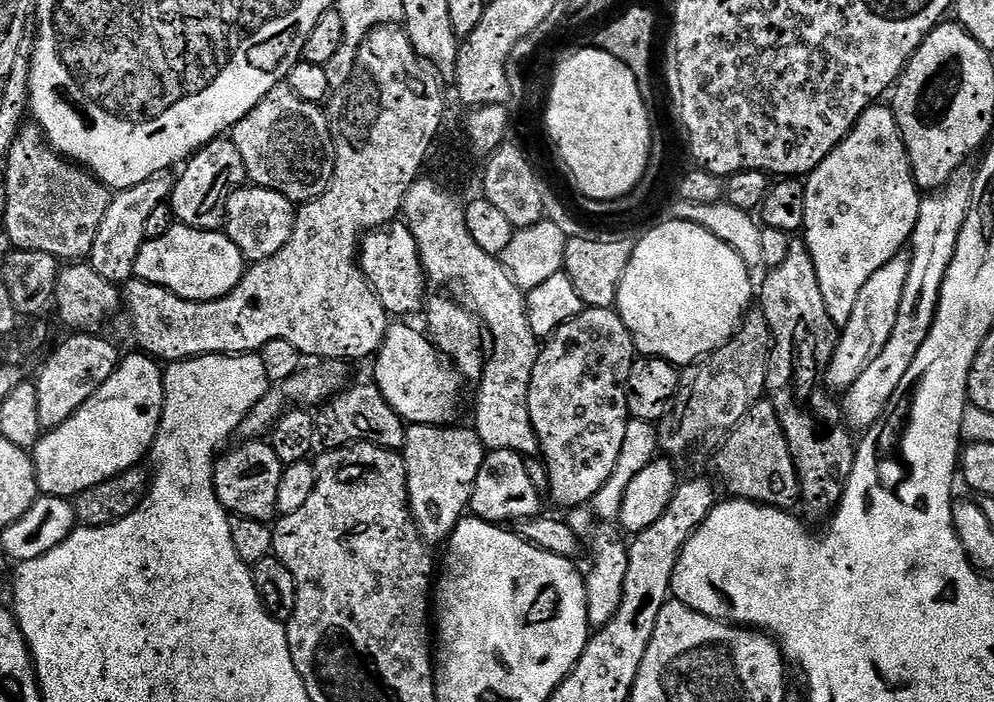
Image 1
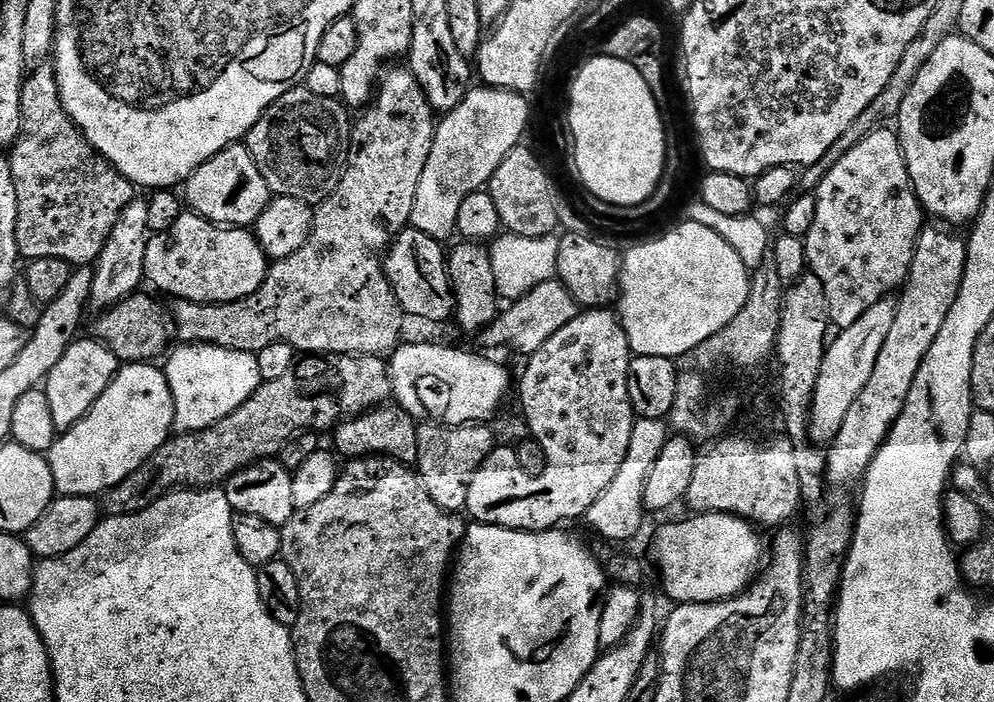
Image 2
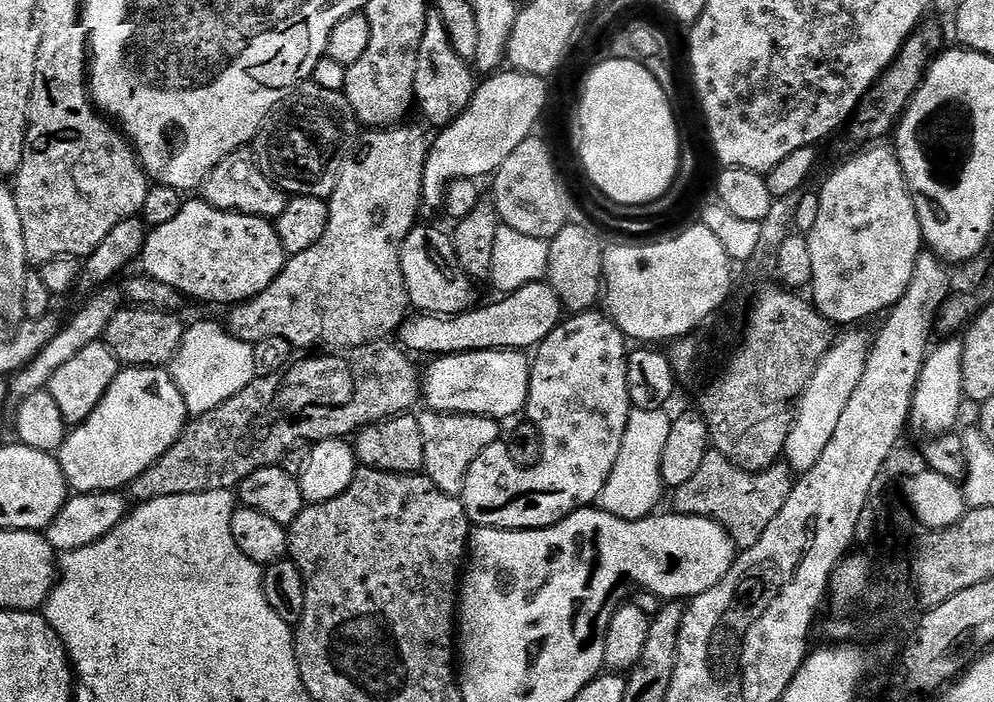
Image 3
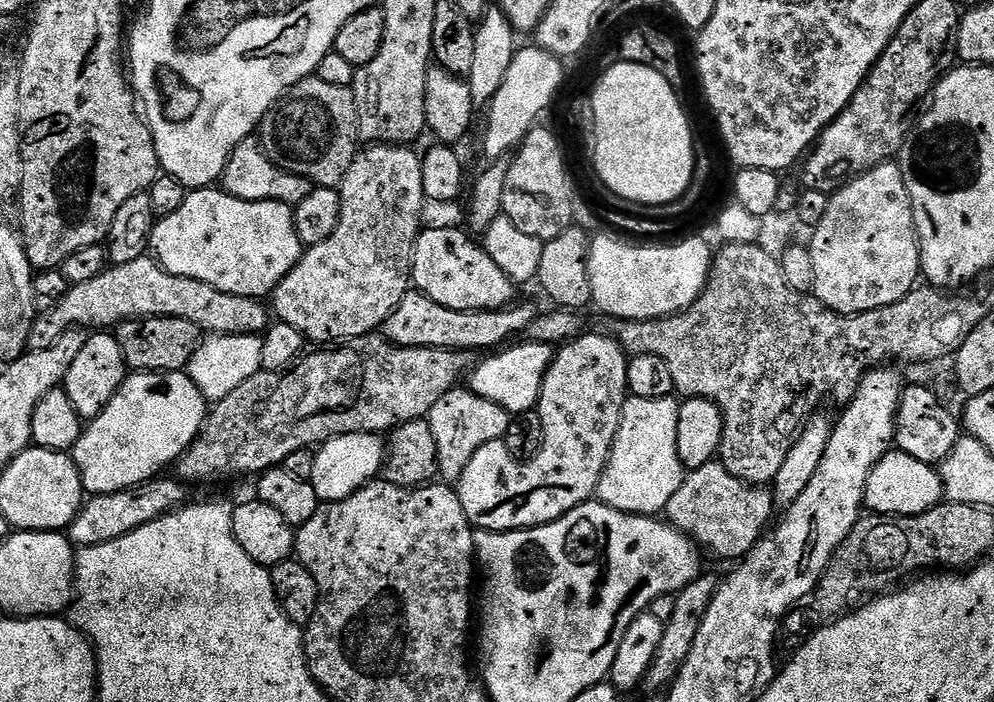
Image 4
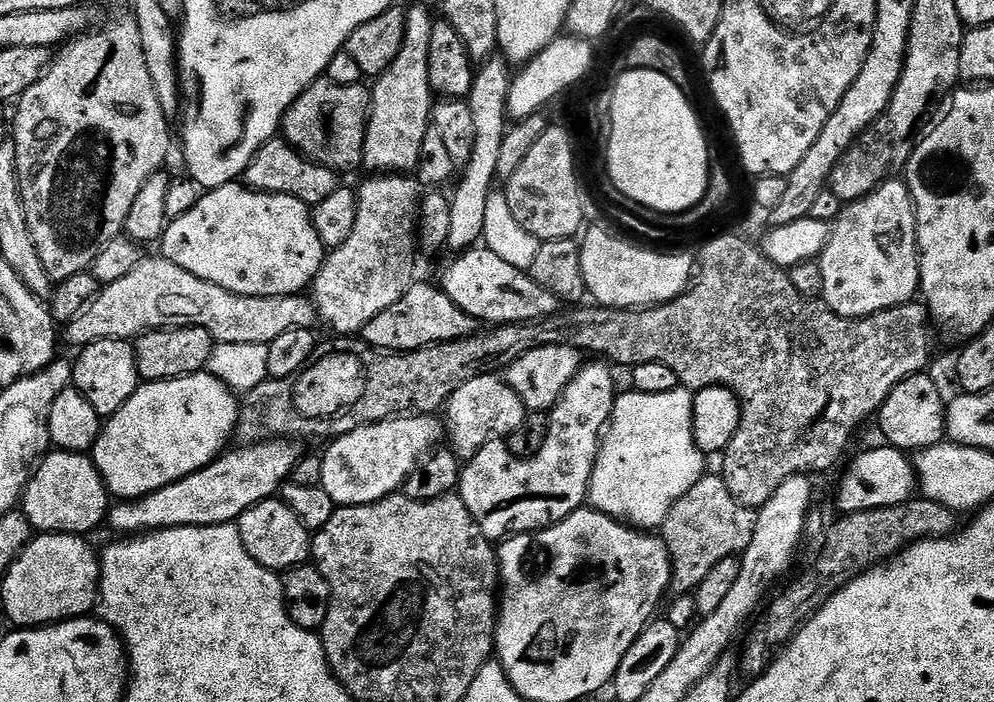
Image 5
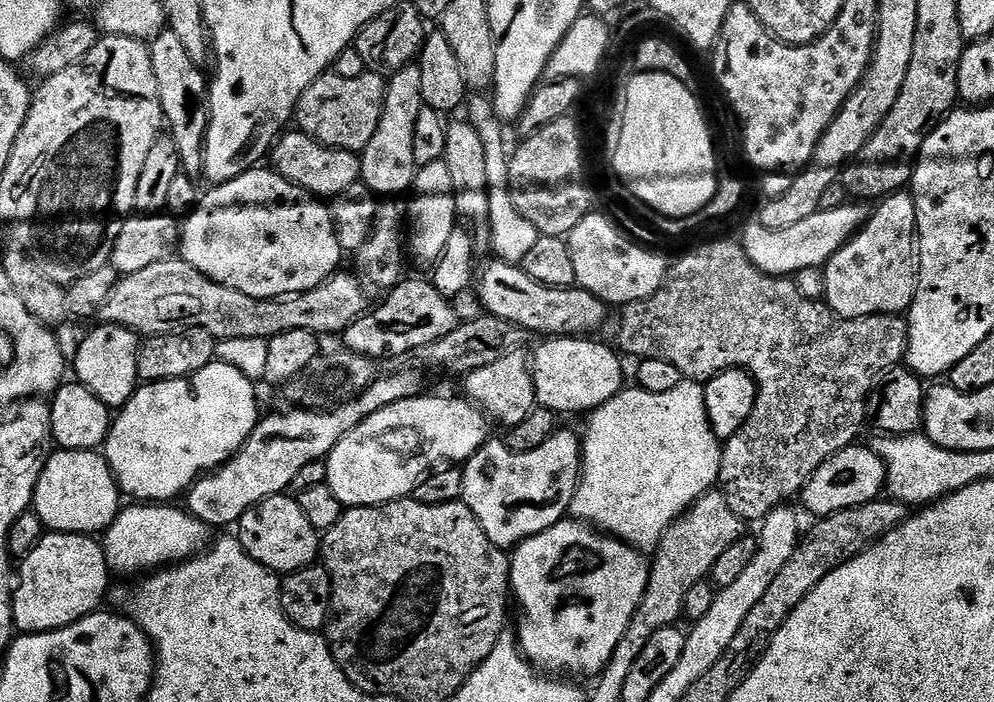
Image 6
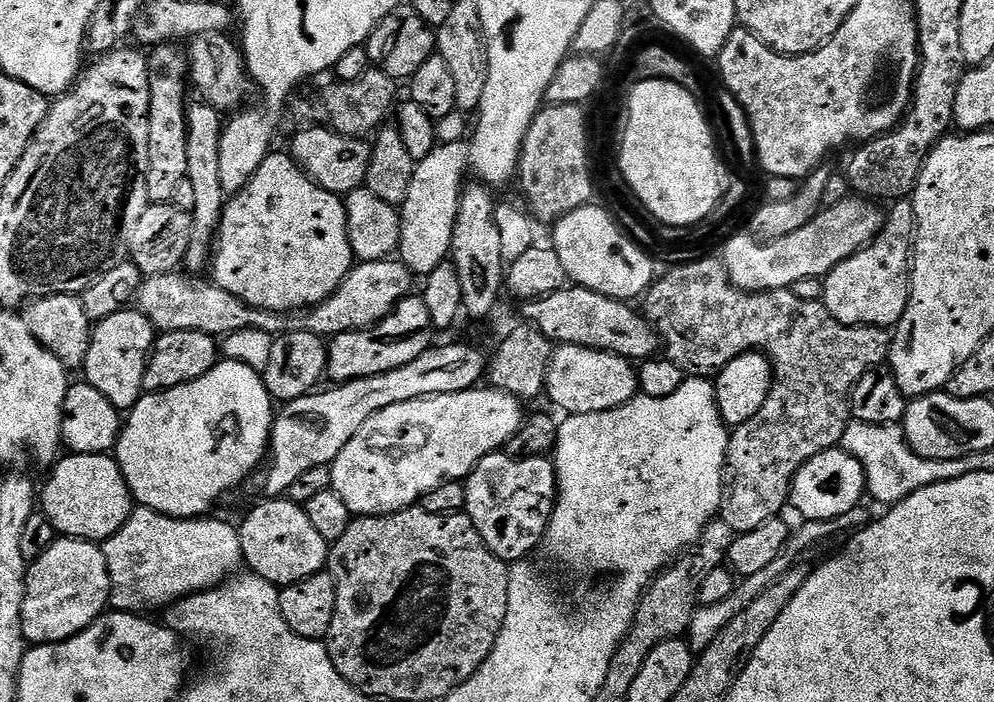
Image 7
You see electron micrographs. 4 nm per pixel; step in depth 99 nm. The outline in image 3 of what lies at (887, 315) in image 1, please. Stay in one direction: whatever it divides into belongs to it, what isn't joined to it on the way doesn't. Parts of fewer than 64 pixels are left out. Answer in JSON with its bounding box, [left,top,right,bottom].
[783,330,873,473]

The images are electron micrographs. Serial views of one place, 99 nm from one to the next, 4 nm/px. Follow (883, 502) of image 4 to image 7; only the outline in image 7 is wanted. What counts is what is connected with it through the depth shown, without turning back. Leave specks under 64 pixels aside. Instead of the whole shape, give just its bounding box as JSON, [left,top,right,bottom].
[790,446,866,520]

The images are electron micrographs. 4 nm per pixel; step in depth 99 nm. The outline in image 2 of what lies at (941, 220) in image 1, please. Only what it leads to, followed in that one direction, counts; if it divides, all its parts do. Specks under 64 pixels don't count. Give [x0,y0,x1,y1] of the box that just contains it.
[826,227,968,485]

